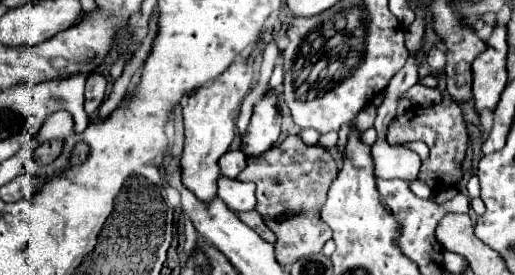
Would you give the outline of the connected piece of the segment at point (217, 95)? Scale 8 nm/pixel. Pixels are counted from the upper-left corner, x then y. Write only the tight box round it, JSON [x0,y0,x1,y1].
[180,58,254,202]

